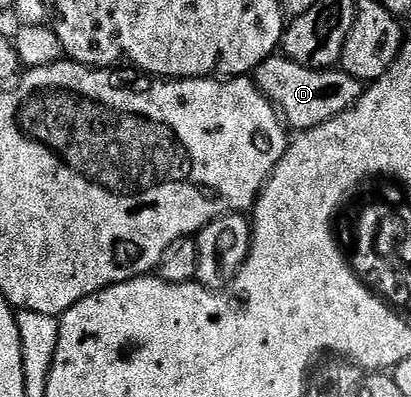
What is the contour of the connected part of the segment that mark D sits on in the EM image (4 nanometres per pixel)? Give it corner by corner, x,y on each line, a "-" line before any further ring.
279,54
261,62
253,73
253,79
281,113
286,127
296,133
307,132
337,118
337,114
352,108
365,91
364,81
353,78
347,72
306,68

